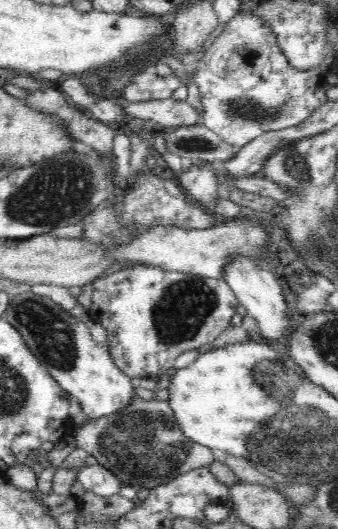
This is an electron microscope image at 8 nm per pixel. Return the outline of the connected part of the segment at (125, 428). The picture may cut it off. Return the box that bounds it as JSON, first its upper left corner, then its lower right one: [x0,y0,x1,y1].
[72,395,215,489]

